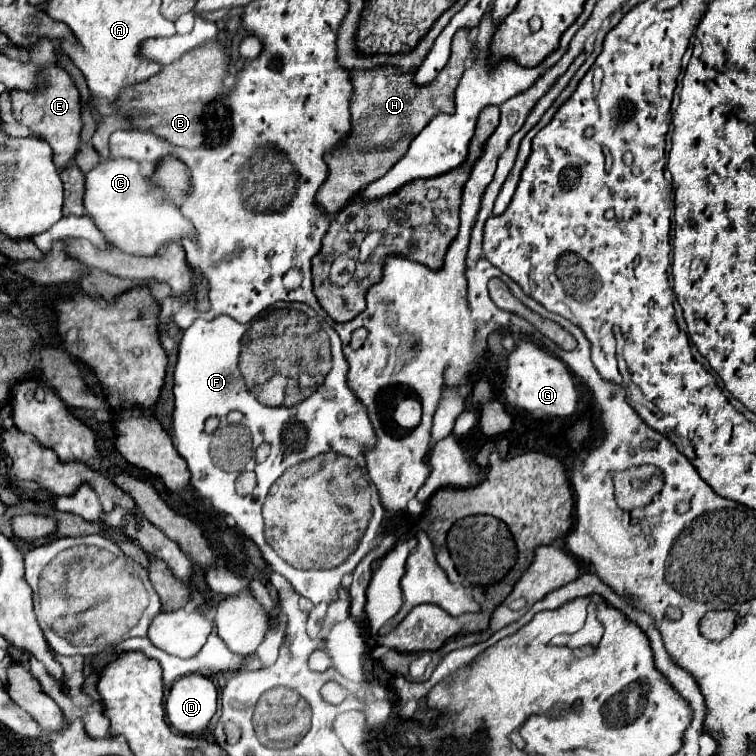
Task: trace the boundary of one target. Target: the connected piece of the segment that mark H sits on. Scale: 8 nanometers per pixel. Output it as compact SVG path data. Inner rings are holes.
M460 29L452 41L452 55L448 65L438 73L438 77L428 87L416 87L412 83L414 73L402 73L394 67L380 67L372 71L352 73L352 133L346 145L328 153L324 159L328 163L328 179L316 193L316 207L322 215L334 217L344 209L360 191L370 183L384 177L408 151L412 139L426 127L426 123L438 113L454 113L454 91L466 69L466 59L472 55L472 43L468 41L468 31Z

